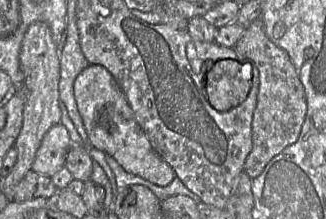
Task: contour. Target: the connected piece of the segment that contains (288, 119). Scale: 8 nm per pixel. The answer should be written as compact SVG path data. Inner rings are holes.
M261 18L245 28L234 50L239 57L256 67L259 74L257 103L252 119L252 150L244 165L244 172L254 179L272 158L298 140L307 112L306 95L299 71L287 52L268 38Z

